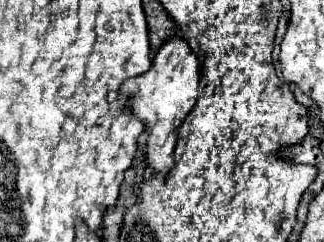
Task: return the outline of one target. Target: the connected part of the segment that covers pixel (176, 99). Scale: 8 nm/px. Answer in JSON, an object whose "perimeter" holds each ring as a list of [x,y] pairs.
{"perimeter":[[[174,36],[158,50],[158,54],[152,60],[152,68],[146,74],[128,78],[122,84],[122,92],[132,96],[128,100],[130,110],[134,112],[134,116],[138,116],[144,122],[144,126],[148,126],[148,130],[142,134],[146,162],[154,172],[162,176],[174,166],[174,148],[178,140],[176,128],[178,124],[182,124],[182,120],[188,116],[188,112],[194,108],[200,96],[198,82],[200,82],[200,66],[196,56],[192,54],[190,46],[182,36]]]}

